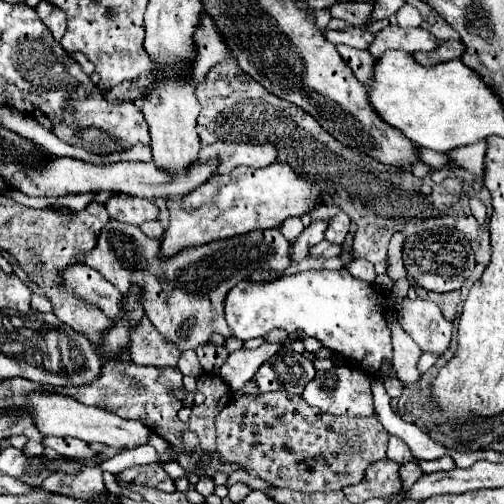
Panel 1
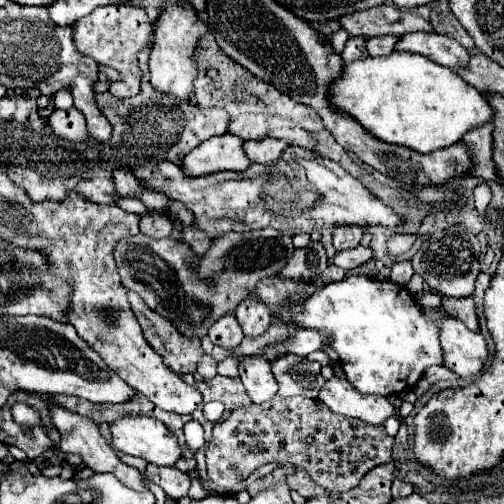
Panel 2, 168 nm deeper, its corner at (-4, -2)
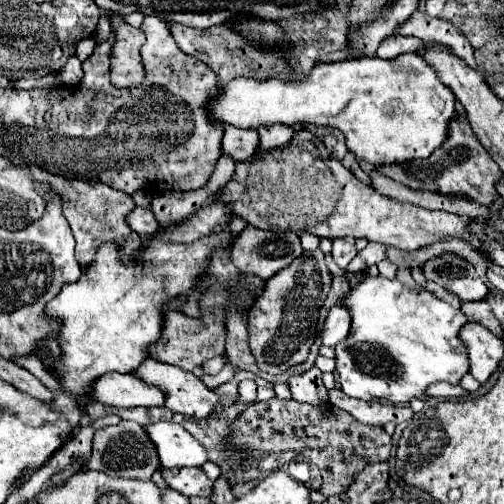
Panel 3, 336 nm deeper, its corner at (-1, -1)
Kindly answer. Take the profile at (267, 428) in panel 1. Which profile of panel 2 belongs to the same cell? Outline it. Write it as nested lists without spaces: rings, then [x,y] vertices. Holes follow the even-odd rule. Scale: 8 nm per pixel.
[[[273,396],[263,404],[249,404],[231,412],[231,416],[223,422],[217,422],[213,428],[211,442],[207,446],[207,474],[213,484],[223,490],[231,490],[245,480],[255,468],[275,462],[279,466],[293,466],[309,474],[309,478],[323,486],[327,492],[349,492],[359,484],[359,480],[375,466],[391,462],[393,438],[385,432],[383,426],[371,426],[367,422],[359,422],[355,418],[333,414],[323,402],[311,398],[281,398]]]

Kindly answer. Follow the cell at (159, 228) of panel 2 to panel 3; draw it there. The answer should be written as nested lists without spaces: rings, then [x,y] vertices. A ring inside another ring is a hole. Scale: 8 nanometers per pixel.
[[[134,207],[132,213],[128,213],[128,227],[136,231],[142,237],[148,237],[158,231],[158,221],[154,219],[154,213],[146,207]]]

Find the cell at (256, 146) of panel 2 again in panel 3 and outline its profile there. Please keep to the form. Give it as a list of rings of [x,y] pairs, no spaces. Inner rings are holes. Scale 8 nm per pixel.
[[[272,125],[268,127],[260,127],[260,149],[274,149],[274,147],[284,147],[290,143],[292,135],[294,135],[294,127],[290,125]]]

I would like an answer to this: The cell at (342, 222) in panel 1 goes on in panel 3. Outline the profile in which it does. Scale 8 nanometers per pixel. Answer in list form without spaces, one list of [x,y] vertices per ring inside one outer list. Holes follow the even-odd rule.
[[[342,237],[342,239],[334,239],[332,245],[332,259],[334,263],[346,273],[348,263],[356,257],[356,247],[354,247],[354,239],[352,237]]]

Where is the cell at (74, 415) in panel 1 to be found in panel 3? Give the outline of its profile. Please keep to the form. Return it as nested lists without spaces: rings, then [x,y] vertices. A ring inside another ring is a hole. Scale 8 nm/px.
[[[160,421],[148,425],[146,431],[158,449],[162,467],[202,467],[208,461],[204,445],[178,423]]]

